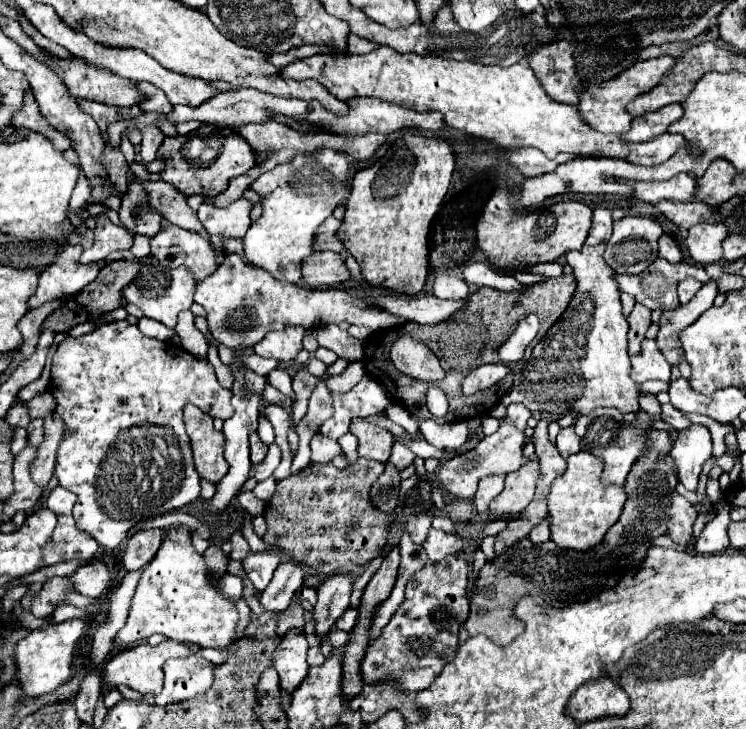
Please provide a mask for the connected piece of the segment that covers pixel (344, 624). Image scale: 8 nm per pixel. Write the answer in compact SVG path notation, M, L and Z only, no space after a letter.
M349 608L338 620L338 622L336 622L336 627L345 632L350 632L356 623L358 614L358 609Z

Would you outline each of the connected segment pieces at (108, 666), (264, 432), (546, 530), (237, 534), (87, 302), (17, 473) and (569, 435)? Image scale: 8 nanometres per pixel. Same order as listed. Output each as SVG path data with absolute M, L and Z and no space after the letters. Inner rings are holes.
M164 640L158 646L150 646L150 644L140 644L134 646L130 650L124 650L120 654L116 654L112 660L108 660L104 664L104 668L100 670L100 680L102 684L106 684L106 688L116 688L120 684L130 686L132 690L138 690L140 694L158 694L162 688L162 664L168 658L182 658L182 656L190 656L192 652L174 640Z
M262 416L260 418L260 424L258 424L258 436L264 444L272 444L274 442L274 430L272 430L272 424Z
M544 520L538 528L532 530L530 540L532 540L532 544L544 544L544 542L550 540L550 524L548 524L548 520Z
M237 529L230 536L230 541L232 544L232 549L229 554L230 559L241 561L251 552L248 542L243 537L240 529Z
M130 260L112 262L98 272L96 280L88 284L88 288L82 288L82 292L76 296L76 302L86 308L92 324L100 322L100 314L126 306L122 288L136 276L142 266L144 264Z
M26 446L14 458L14 466L12 466L14 492L8 500L4 500L4 522L10 520L18 510L30 510L42 494L42 488L36 486L30 478L30 464L34 456L36 456L36 448Z
M572 426L560 430L560 434L556 438L556 448L562 454L562 458L568 458L570 454L580 452L580 438L576 436L576 432L574 432Z

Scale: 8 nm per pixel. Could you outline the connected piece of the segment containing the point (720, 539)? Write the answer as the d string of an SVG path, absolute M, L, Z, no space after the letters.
M718 480L708 482L706 492L708 492L708 498L712 500L712 504L716 508L716 518L706 524L706 528L702 530L694 548L698 554L720 554L730 546L730 540L728 540L728 524L730 524L728 508L730 508L730 502L722 494Z

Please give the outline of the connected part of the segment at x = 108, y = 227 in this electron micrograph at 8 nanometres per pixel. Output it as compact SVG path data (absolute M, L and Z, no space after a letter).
M102 212L96 216L96 228L94 228L94 244L82 252L80 264L90 262L102 262L106 256L114 250L130 250L132 248L132 234L128 230L118 230L116 224L108 220L108 216Z

